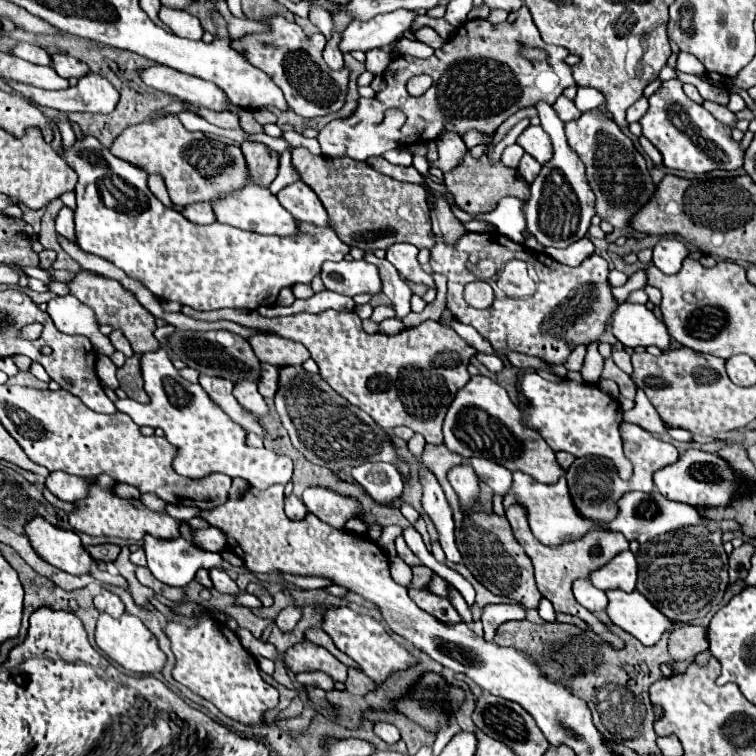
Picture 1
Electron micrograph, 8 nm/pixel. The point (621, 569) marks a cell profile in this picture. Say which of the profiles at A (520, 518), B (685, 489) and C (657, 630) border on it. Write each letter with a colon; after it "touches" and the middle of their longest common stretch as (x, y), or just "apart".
A: touches (607, 562)
B: apart
C: touches (621, 590)

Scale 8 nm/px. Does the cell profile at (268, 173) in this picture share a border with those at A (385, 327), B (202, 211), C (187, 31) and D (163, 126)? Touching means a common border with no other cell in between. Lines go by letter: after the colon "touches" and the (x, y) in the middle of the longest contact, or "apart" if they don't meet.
A: apart
B: apart
C: apart
D: touches (245, 162)

